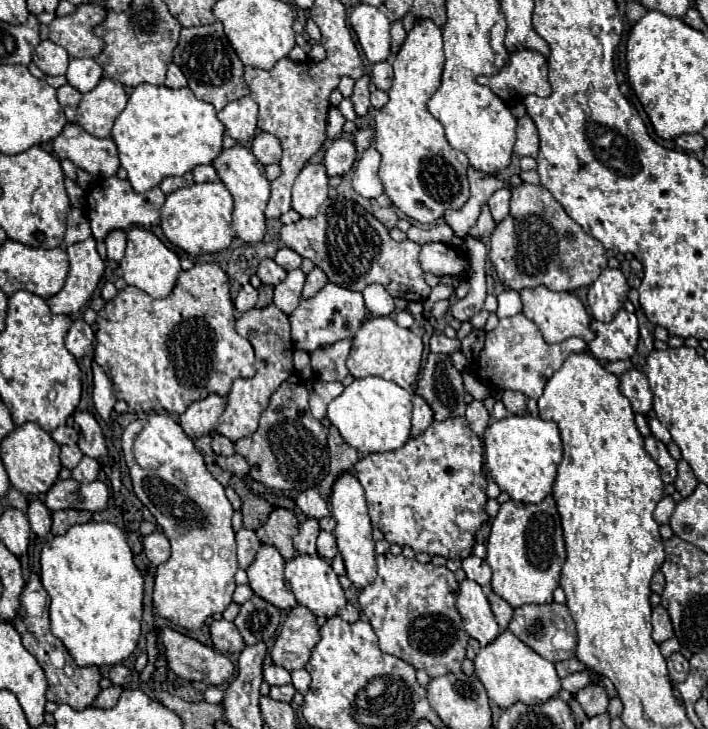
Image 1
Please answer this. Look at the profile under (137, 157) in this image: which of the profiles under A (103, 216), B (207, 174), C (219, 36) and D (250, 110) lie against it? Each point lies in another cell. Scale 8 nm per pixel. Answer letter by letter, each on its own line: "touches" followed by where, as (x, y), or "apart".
A: touches (138, 191)
B: touches (199, 165)
C: touches (202, 99)
D: touches (221, 122)

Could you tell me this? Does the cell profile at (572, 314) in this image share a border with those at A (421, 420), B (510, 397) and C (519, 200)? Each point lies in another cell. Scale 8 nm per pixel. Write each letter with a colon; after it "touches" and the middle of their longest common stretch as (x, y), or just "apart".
A: apart
B: apart
C: touches (546, 287)

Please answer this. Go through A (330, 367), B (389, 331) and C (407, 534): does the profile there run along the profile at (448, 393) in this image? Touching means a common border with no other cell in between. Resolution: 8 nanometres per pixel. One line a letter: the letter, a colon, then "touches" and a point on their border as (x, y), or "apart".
A: apart
B: touches (419, 371)
C: touches (448, 416)

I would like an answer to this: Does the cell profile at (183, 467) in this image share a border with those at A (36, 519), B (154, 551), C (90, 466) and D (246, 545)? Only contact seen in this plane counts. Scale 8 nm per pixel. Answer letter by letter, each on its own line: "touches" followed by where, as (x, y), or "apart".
A: apart
B: touches (169, 544)
C: apart
D: touches (235, 551)

